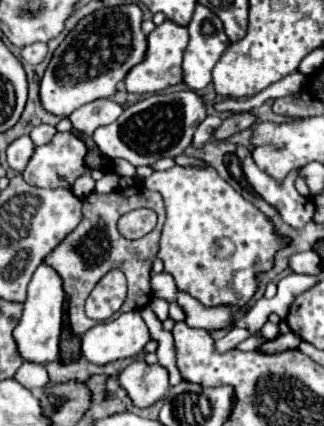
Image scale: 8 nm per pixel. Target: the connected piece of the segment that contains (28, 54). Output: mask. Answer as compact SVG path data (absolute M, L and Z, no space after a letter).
M36 42L36 44L30 44L30 46L22 48L22 58L26 62L30 62L30 64L40 64L44 60L46 52L48 52L46 44L44 42Z

